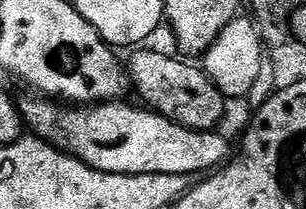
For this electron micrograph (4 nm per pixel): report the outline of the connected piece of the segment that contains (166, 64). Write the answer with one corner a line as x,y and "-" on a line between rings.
138,50
134,57
131,58
130,64
128,60
128,80
138,91
138,96
143,105
149,111
158,113
159,116
168,118
172,122
176,122
185,128
194,128
198,132
208,132
219,127
218,123
222,120
222,115
226,112
228,100
223,96
220,89
215,86
213,81
209,79
201,67
193,68
193,63
187,62
185,59
177,58
173,60
170,56
165,56
162,52
142,52
146,50

